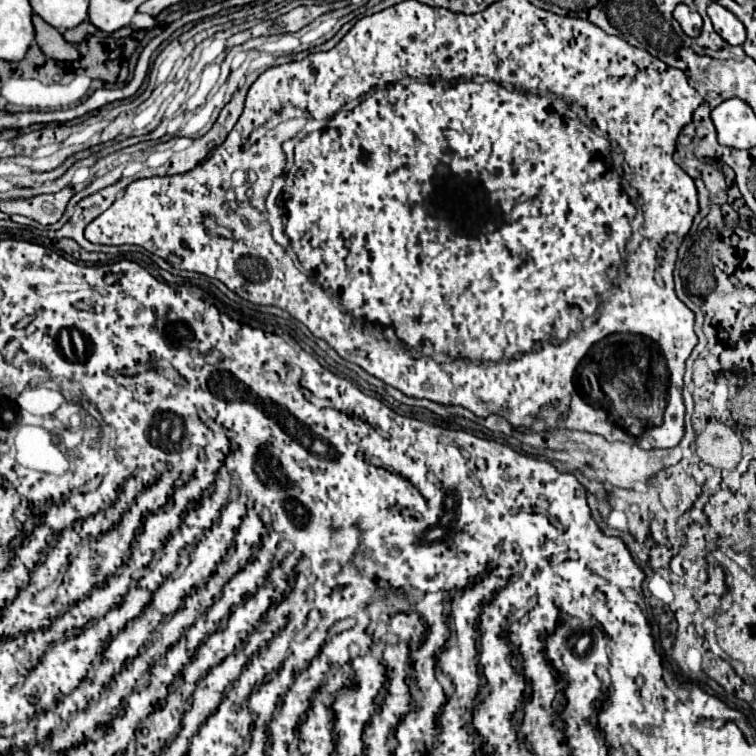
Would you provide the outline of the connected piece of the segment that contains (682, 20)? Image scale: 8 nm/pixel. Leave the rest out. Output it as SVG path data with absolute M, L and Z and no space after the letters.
M678 5L678 7L674 9L674 17L676 17L676 21L682 25L682 29L684 29L686 35L690 35L690 37L698 37L698 35L700 35L702 17L700 17L700 13L698 13L694 7Z

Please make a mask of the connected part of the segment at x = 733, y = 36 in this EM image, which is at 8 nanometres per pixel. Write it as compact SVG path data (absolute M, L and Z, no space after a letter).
M710 3L708 5L708 17L712 19L712 25L718 31L718 35L724 41L728 41L730 45L742 45L746 41L746 27L726 7L722 7L718 3Z

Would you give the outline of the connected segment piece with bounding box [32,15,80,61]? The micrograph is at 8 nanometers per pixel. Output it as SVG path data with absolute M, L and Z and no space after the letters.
M34 15L32 21L34 21L34 29L36 29L36 43L40 45L40 49L46 57L56 59L56 61L76 61L80 57L76 45L68 43L58 33L58 29L48 25L40 15Z

